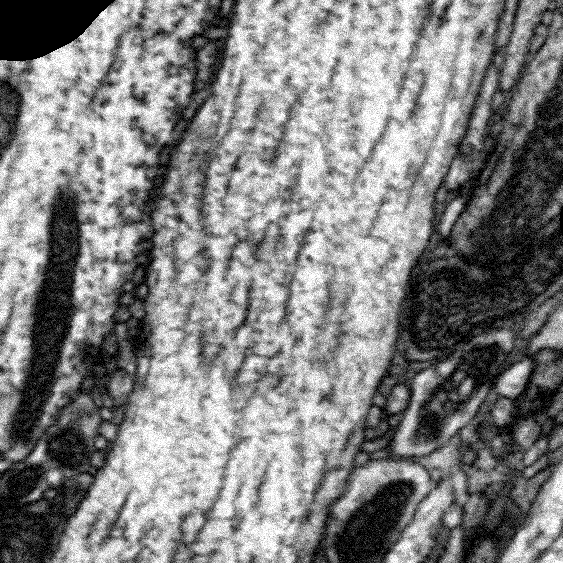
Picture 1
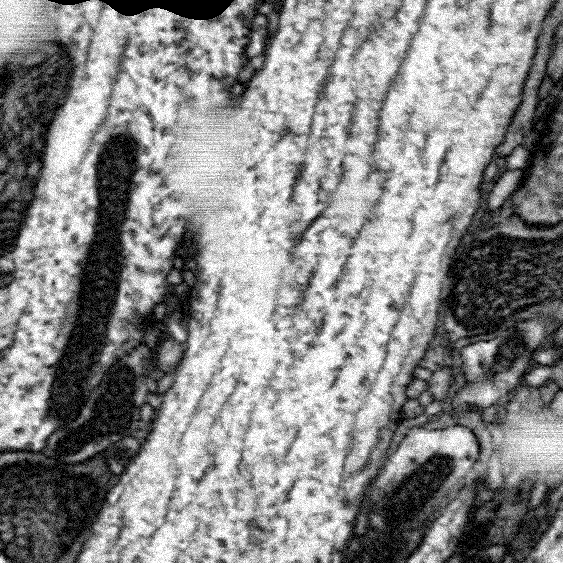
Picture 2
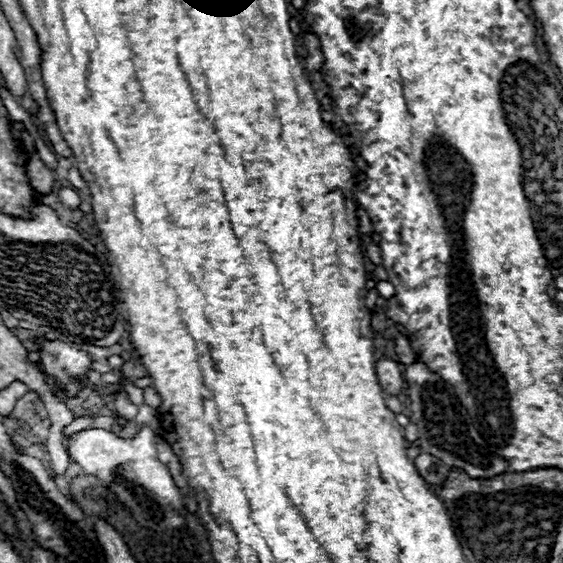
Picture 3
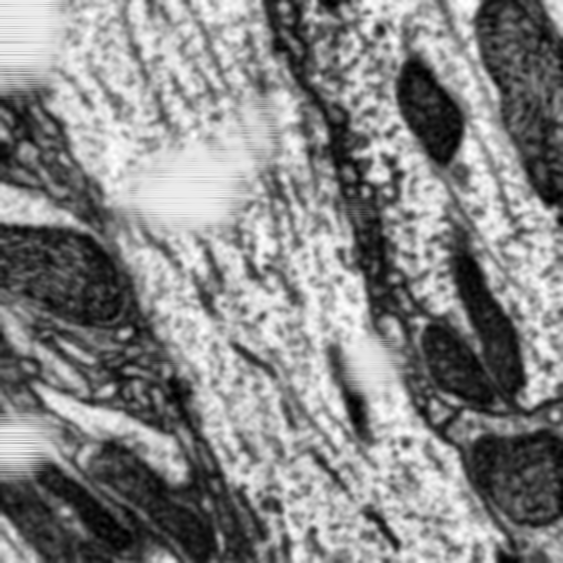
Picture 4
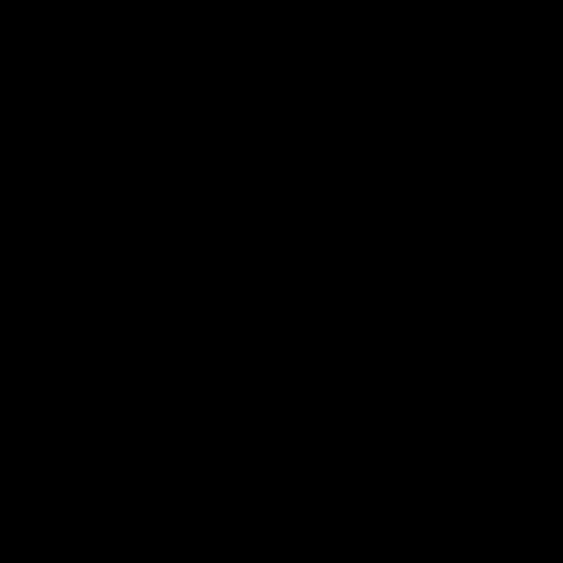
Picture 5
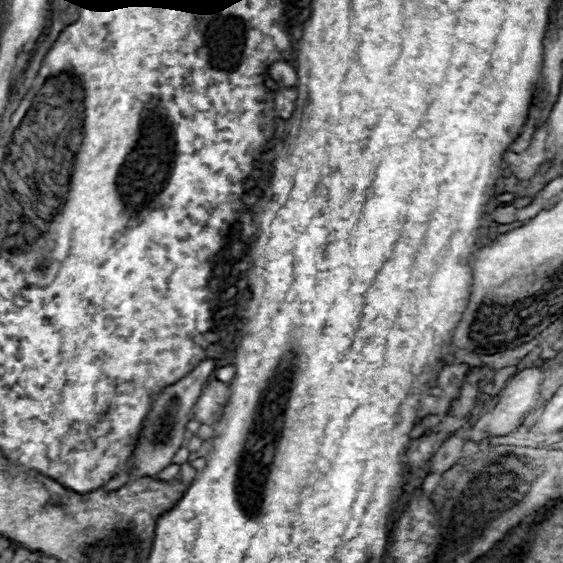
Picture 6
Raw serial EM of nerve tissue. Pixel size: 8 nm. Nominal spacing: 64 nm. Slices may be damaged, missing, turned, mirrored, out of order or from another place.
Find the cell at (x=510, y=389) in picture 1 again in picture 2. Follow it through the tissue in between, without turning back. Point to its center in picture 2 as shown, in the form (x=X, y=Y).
(x=547, y=358)

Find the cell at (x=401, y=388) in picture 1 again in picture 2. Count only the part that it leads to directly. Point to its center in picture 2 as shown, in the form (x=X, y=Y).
(x=439, y=385)

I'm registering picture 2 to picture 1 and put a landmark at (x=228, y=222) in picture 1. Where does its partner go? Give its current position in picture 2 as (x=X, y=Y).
(x=277, y=190)

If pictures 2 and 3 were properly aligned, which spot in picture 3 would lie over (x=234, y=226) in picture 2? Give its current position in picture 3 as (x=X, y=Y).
(x=331, y=240)

